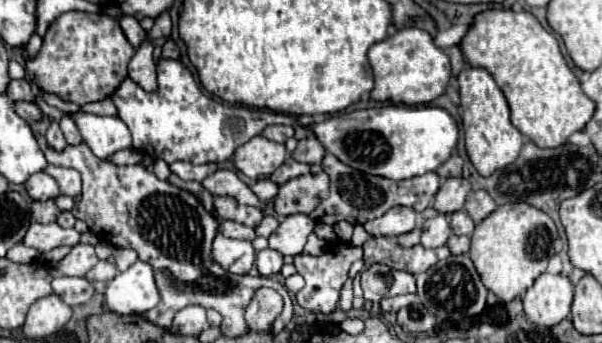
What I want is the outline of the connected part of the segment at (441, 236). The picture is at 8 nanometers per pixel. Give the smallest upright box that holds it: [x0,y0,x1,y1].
[421,215,451,249]

